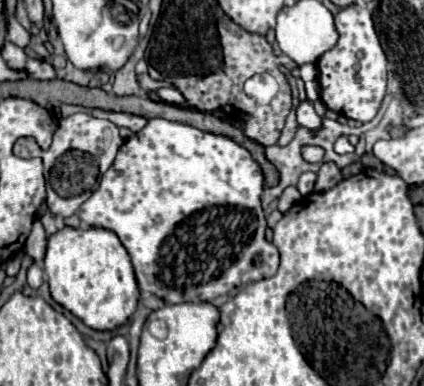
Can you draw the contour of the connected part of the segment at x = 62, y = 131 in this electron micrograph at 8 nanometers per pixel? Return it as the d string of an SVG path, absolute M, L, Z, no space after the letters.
M72 114L58 122L54 132L52 146L42 152L42 160L58 158L66 152L66 148L82 150L100 160L100 174L104 174L110 164L114 164L114 156L124 140L118 134L118 126L110 120L96 120L90 114Z

